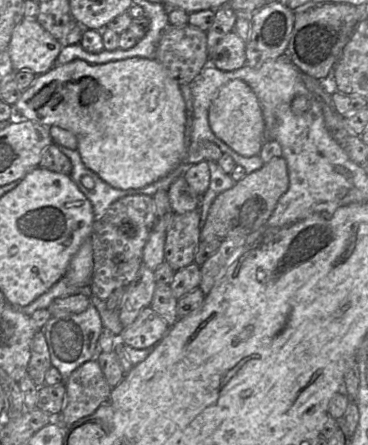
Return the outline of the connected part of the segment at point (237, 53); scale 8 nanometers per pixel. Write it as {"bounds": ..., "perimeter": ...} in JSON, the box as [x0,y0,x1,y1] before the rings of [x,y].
{"bounds":[210,31,246,71],"perimeter":[[[234,31],[226,34],[213,48],[210,63],[222,71],[233,71],[246,64],[246,42]]]}

